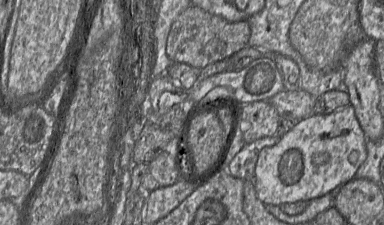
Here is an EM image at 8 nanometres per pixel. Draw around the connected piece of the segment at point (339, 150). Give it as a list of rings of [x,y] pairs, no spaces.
[[[351,105],[327,115],[304,118],[276,145],[260,152],[254,174],[257,196],[266,205],[321,197],[355,178],[367,158],[366,143],[367,137]]]

